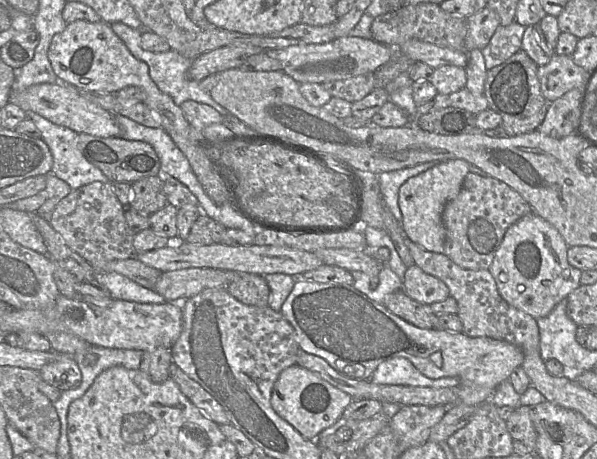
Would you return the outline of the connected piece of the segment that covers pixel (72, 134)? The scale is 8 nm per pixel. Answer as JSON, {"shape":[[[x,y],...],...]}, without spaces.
{"shape":[[[26,112],[41,132],[41,138],[53,156],[51,174],[65,181],[73,190],[95,181],[111,183],[91,164],[79,148],[79,133],[57,125],[35,112]]]}

